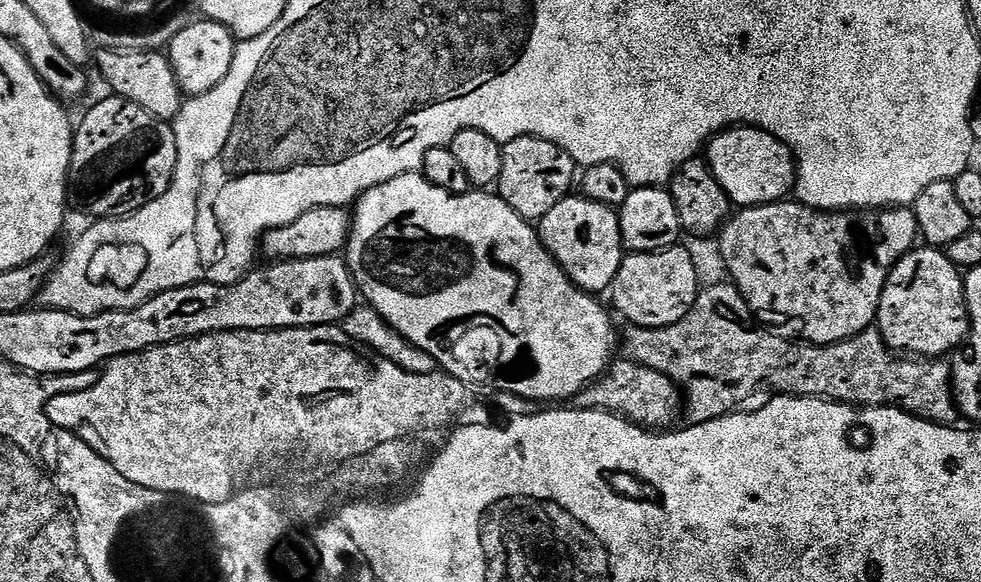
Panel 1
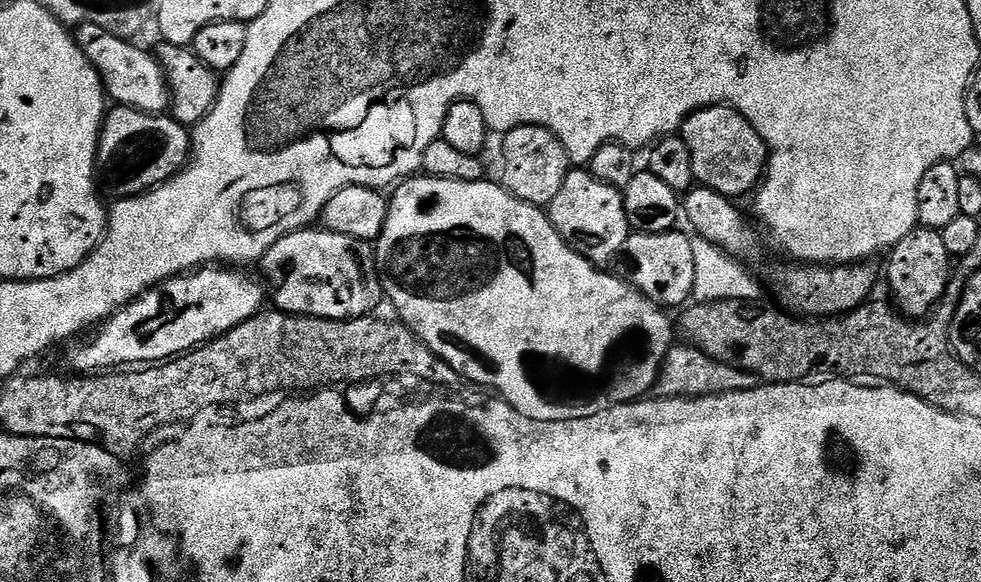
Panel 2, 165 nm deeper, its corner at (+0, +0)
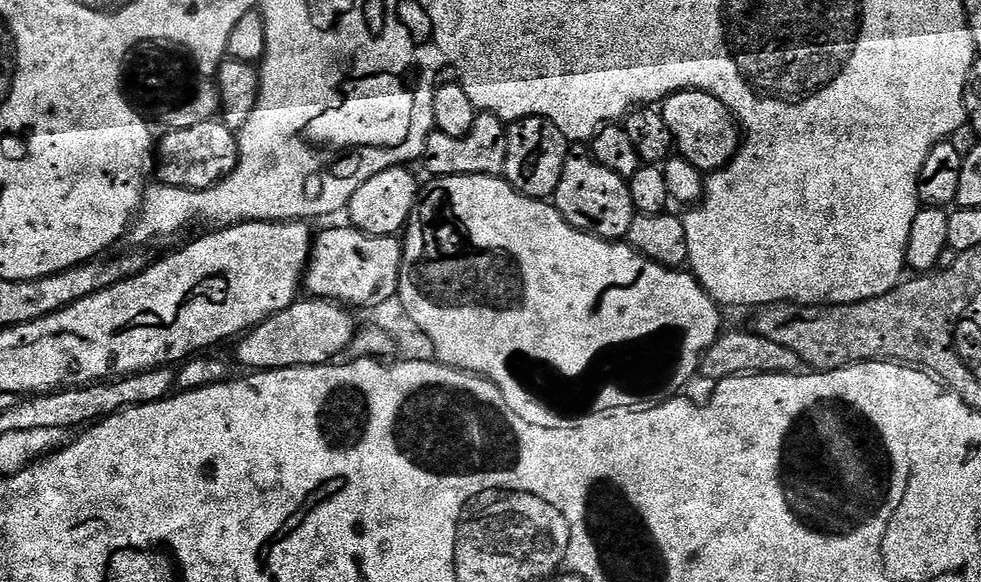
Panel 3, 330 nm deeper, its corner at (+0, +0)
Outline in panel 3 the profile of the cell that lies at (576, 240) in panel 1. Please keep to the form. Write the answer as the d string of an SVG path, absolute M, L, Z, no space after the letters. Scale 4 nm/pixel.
M584 154L584 156L569 155L566 166L562 170L562 182L558 182L554 207L562 214L562 218L566 218L566 222L570 222L570 226L574 226L583 232L589 232L591 236L617 242L623 241L627 237L632 219L638 215L628 189L628 180L614 174L614 170L606 170L606 166L598 163L591 154Z

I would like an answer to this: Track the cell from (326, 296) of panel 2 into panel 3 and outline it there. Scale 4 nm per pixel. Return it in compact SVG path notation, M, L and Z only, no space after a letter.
M351 226L328 228L325 232L317 231L312 241L312 253L308 259L308 267L304 270L302 284L307 295L317 300L334 300L337 304L351 306L353 309L376 308L399 293L403 253L403 243L396 236L366 234Z

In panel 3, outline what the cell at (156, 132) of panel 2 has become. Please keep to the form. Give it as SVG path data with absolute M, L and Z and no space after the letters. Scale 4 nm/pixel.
M223 119L207 120L198 126L173 128L158 140L158 176L172 188L206 190L227 178L240 157L237 133L227 128Z

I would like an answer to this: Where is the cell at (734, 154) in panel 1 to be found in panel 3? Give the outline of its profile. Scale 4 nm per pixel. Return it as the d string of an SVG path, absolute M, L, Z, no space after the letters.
M673 92L663 101L662 111L666 126L670 126L670 134L675 151L683 159L690 161L698 170L711 174L725 168L740 151L742 129L731 110L709 92Z

